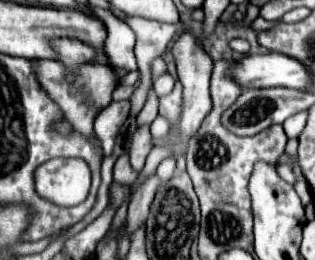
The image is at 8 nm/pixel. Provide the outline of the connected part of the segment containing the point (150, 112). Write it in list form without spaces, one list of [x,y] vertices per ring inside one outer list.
[[[150,86],[150,90],[148,90],[148,100],[146,100],[144,108],[142,108],[140,114],[138,114],[138,124],[140,124],[140,126],[142,126],[142,124],[150,124],[156,116],[158,116],[158,96],[156,96],[156,92],[154,92],[152,86]]]

